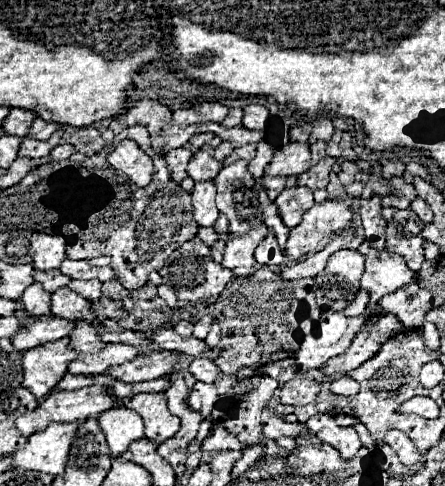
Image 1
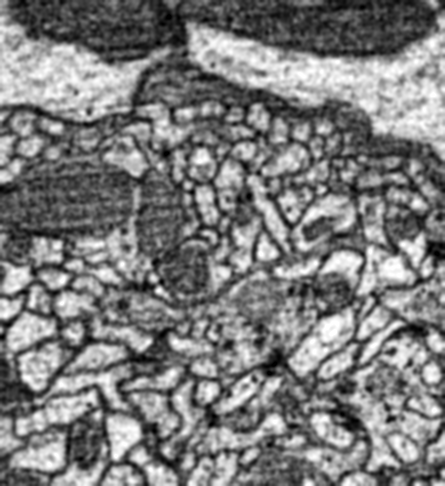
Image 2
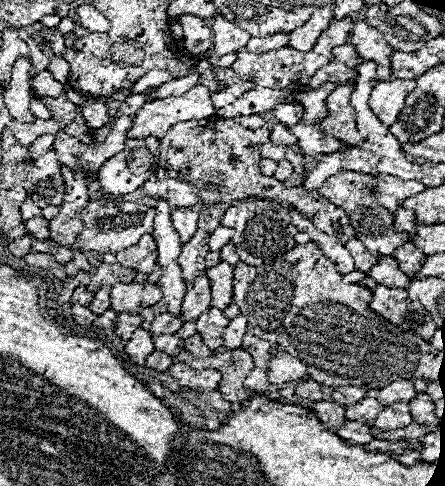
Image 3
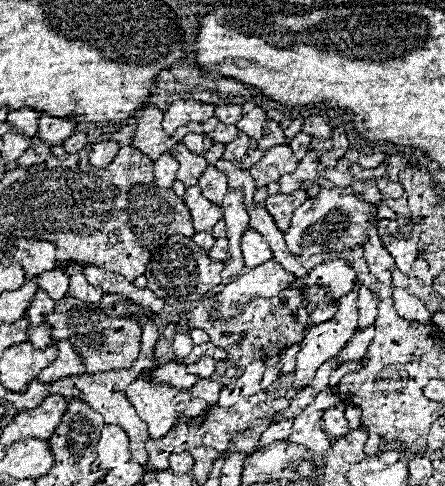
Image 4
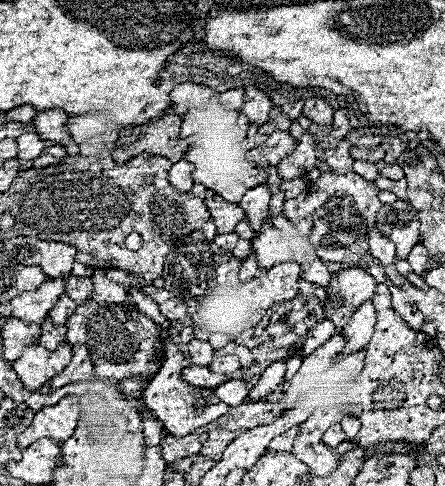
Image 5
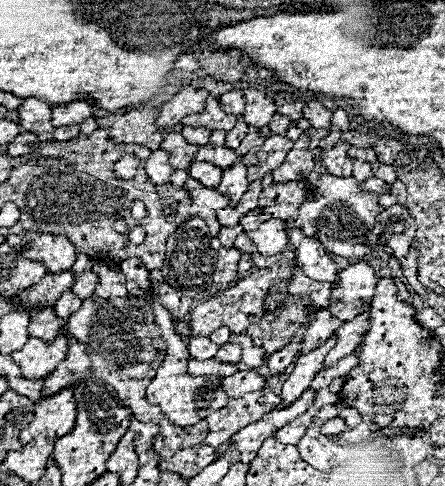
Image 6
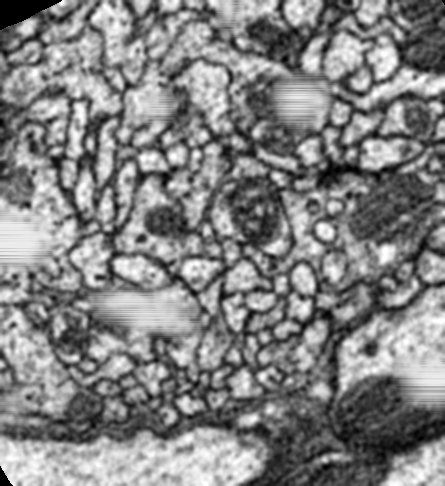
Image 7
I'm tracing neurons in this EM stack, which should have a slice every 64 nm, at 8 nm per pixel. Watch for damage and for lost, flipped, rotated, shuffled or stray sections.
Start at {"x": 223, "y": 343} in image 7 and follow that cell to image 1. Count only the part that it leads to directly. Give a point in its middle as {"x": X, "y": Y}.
{"x": 293, "y": 159}

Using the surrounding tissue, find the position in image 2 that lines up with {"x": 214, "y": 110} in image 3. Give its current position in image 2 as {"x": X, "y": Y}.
{"x": 280, "y": 363}

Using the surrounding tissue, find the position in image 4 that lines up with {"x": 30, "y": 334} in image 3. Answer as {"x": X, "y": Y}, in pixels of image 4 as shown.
{"x": 357, "y": 91}

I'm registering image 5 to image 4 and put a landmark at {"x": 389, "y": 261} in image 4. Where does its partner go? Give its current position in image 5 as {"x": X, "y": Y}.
{"x": 389, "y": 248}

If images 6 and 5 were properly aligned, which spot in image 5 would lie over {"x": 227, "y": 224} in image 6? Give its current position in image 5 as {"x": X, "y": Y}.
{"x": 226, "y": 229}

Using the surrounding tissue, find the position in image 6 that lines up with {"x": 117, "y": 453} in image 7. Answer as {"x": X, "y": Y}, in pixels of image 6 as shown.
{"x": 404, "y": 106}

